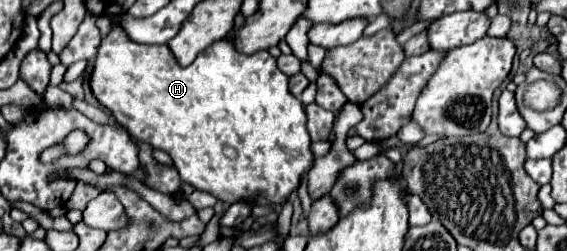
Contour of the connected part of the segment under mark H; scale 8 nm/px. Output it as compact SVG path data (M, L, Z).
M113 27L101 41L91 75L91 89L135 139L169 153L183 183L197 191L207 191L229 205L247 201L251 205L281 207L315 161L311 137L305 127L305 107L289 93L287 81L289 77L279 71L269 51L243 55L235 51L231 41L221 39L199 53L189 67L181 67L167 45L139 45L121 27Z

